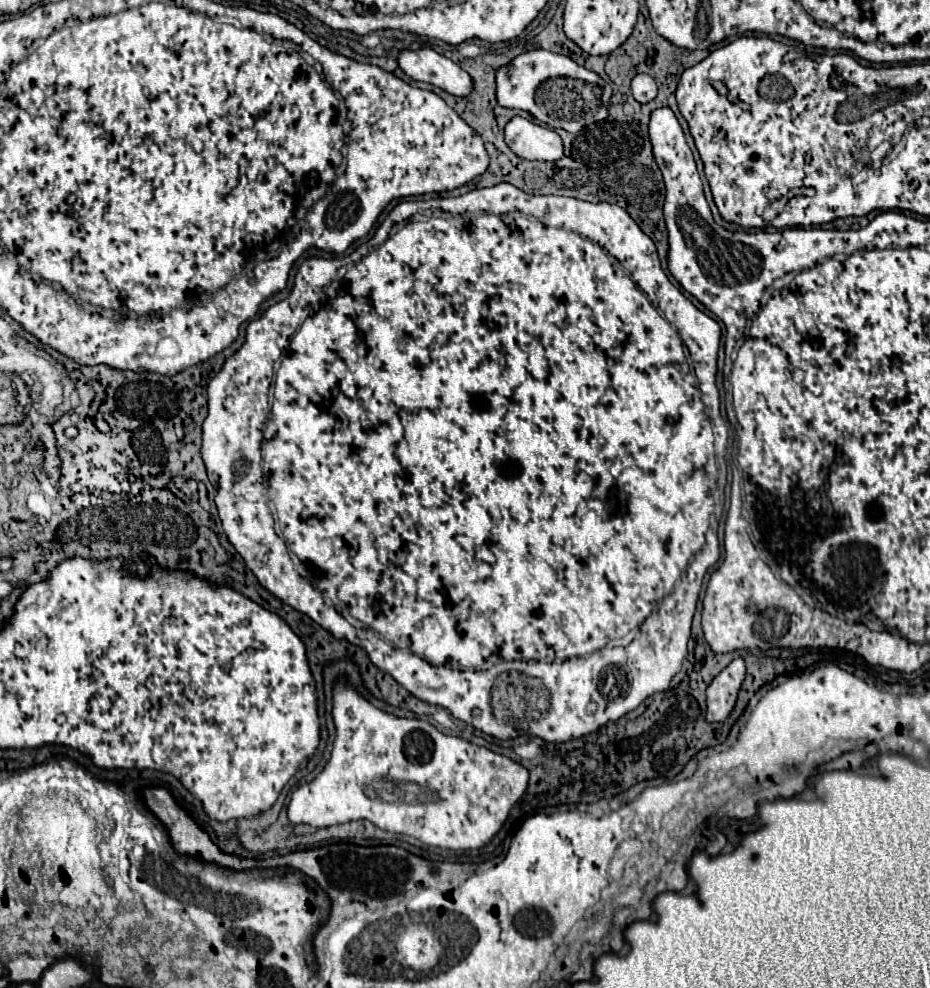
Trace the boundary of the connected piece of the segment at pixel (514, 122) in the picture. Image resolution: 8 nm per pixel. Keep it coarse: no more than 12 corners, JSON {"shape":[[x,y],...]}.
{"shape":[[522,116],[506,126],[506,144],[524,160],[562,158],[562,138]]}

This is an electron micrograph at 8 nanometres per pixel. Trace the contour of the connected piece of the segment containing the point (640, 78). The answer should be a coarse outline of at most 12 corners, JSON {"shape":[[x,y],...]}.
{"shape":[[648,74],[632,78],[632,96],[640,104],[656,98],[658,86]]}

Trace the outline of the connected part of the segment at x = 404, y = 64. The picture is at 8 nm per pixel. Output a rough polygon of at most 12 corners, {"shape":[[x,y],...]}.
{"shape":[[406,50],[398,64],[416,82],[468,96],[472,78],[450,58]]}

